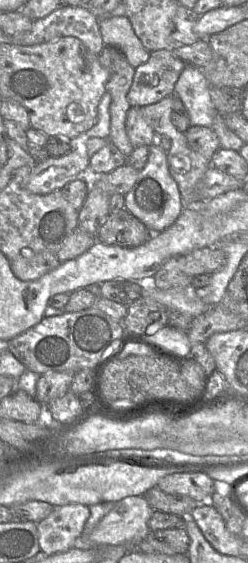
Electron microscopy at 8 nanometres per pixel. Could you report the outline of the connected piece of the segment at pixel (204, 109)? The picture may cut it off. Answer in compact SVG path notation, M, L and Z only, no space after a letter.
M186 64L175 84L174 94L189 113L190 127L212 128L218 113L210 97L210 88L203 72L194 65Z

